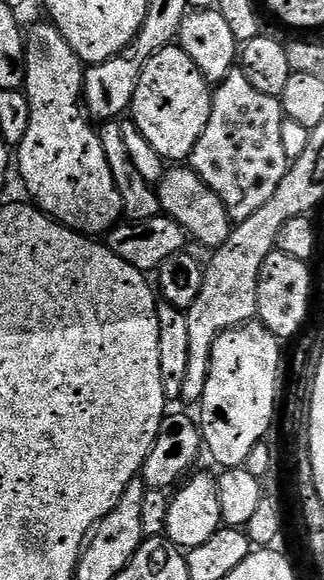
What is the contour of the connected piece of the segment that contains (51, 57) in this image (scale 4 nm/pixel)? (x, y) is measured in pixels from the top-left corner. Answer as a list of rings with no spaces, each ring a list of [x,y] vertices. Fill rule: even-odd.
[[[53,23],[38,24],[34,29],[29,29],[28,39],[26,40],[26,82],[24,91],[28,98],[28,107],[32,109],[32,118],[28,122],[28,134],[24,134],[24,142],[20,142],[16,146],[16,172],[22,175],[22,184],[26,187],[26,192],[34,207],[41,212],[46,213],[52,220],[57,220],[59,224],[63,224],[66,228],[71,228],[73,232],[80,232],[83,236],[98,238],[109,233],[110,229],[115,227],[123,219],[122,199],[120,198],[120,190],[116,186],[116,182],[112,178],[112,166],[108,166],[108,158],[104,158],[104,146],[102,145],[102,137],[99,129],[88,119],[87,113],[84,111],[82,103],[82,78],[84,75],[84,65],[81,58],[72,50],[72,46],[68,46],[68,42],[60,34],[60,30],[55,28]]]

